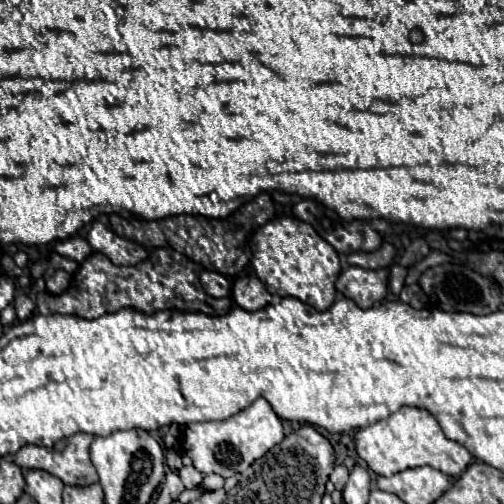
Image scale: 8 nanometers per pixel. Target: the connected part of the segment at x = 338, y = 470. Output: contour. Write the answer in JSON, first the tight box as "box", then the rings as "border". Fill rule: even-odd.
{"box":[330,465,348,491],"border":[[[336,465],[334,471],[332,471],[332,475],[330,475],[330,481],[334,483],[334,487],[338,491],[342,491],[344,485],[346,485],[346,481],[348,481],[348,469],[344,465]]]}

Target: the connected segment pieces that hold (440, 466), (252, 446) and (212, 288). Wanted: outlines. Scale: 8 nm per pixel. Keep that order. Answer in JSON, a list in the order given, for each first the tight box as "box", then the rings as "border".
[{"box":[354,407,472,477],"border":[[[402,407],[378,423],[358,429],[354,435],[354,441],[356,441],[358,457],[366,461],[366,465],[376,475],[384,475],[384,477],[390,477],[410,467],[422,467],[422,465],[430,465],[446,475],[458,477],[472,461],[472,455],[468,453],[468,449],[464,449],[456,441],[446,439],[438,421],[428,411],[418,407]]]},{"box":[182,397,284,479],"border":[[[260,397],[250,407],[242,409],[230,419],[190,423],[182,437],[182,449],[202,475],[216,473],[226,479],[226,477],[232,477],[236,471],[240,473],[248,469],[252,461],[260,459],[266,451],[270,451],[282,439],[284,439],[284,431],[278,415],[272,411],[270,403]]]},{"box":[200,271,232,297],"border":[[[204,271],[200,275],[200,281],[202,281],[202,287],[206,289],[208,295],[212,295],[212,297],[230,297],[232,285],[224,275],[220,275],[216,271]]]}]

